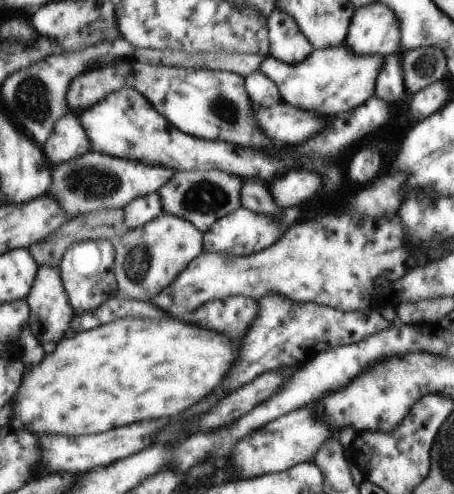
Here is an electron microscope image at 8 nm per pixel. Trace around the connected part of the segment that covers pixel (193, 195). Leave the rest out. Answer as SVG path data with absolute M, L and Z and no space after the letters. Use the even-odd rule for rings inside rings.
M222 170L201 172L176 172L168 184L158 190L163 210L167 214L174 214L188 219L200 231L207 232L220 218L235 212L241 206L241 178L227 174Z

